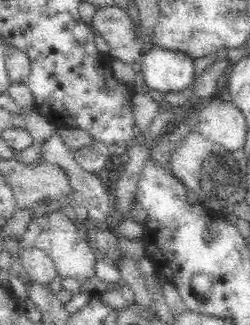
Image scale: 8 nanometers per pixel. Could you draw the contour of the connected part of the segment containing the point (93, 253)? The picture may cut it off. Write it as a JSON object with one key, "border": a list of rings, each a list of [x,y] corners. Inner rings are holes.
{"border":[[[52,211],[38,218],[29,225],[26,236],[21,238],[19,245],[22,248],[38,246],[52,261],[57,271],[57,277],[74,278],[84,284],[88,278],[96,276],[94,264],[99,257],[97,251],[87,241],[86,236],[79,232],[77,221],[70,219],[60,211]]]}

